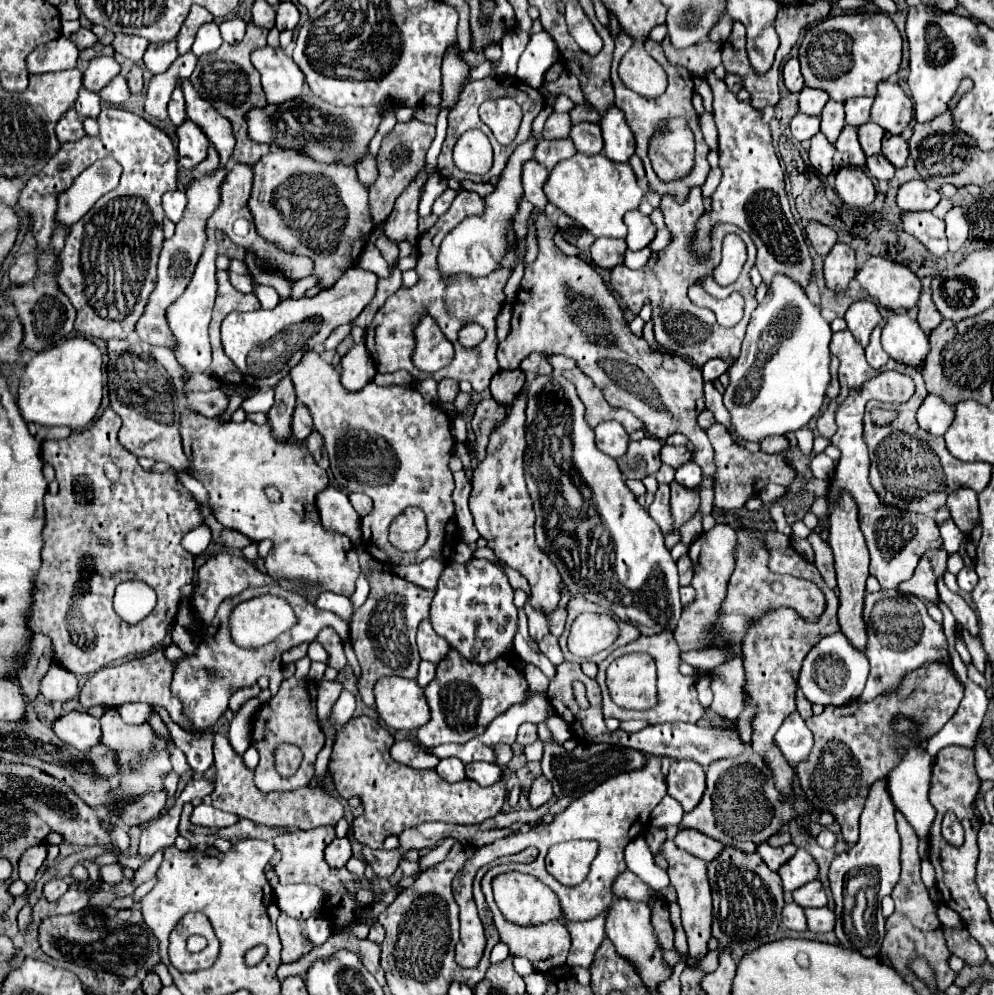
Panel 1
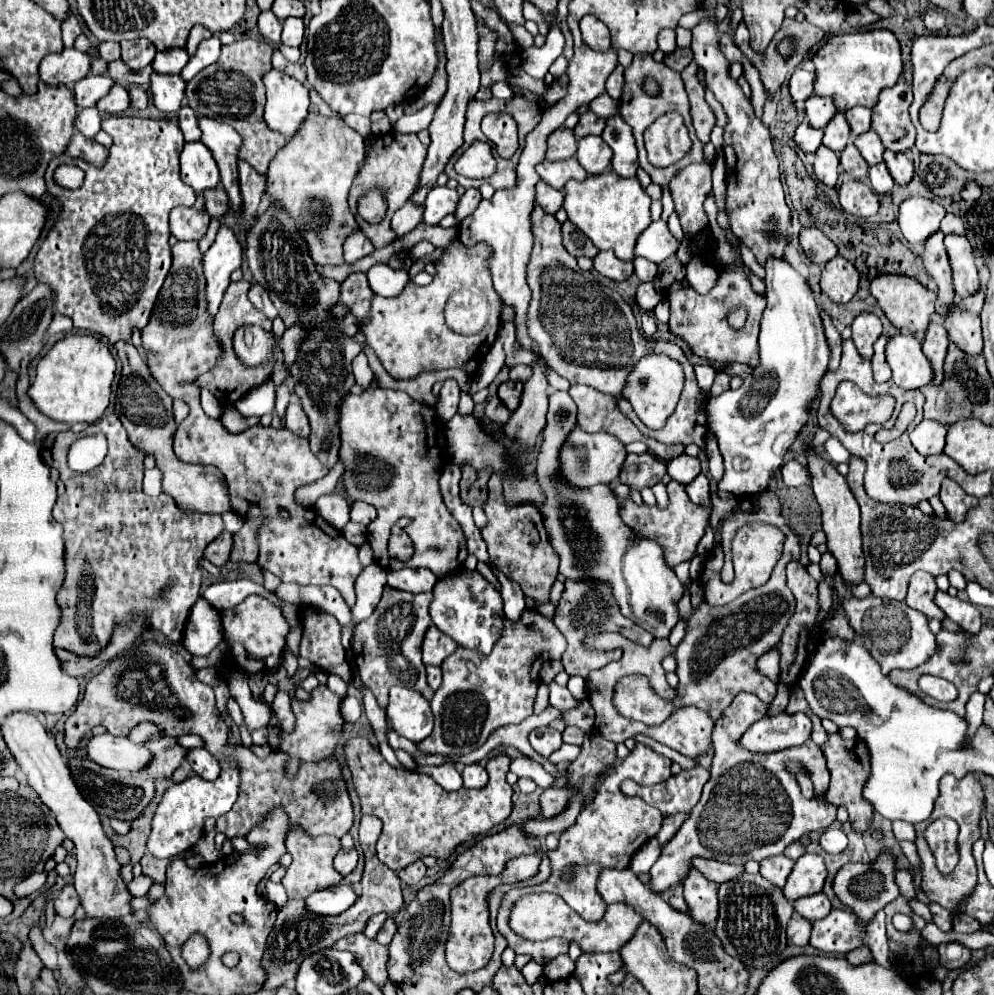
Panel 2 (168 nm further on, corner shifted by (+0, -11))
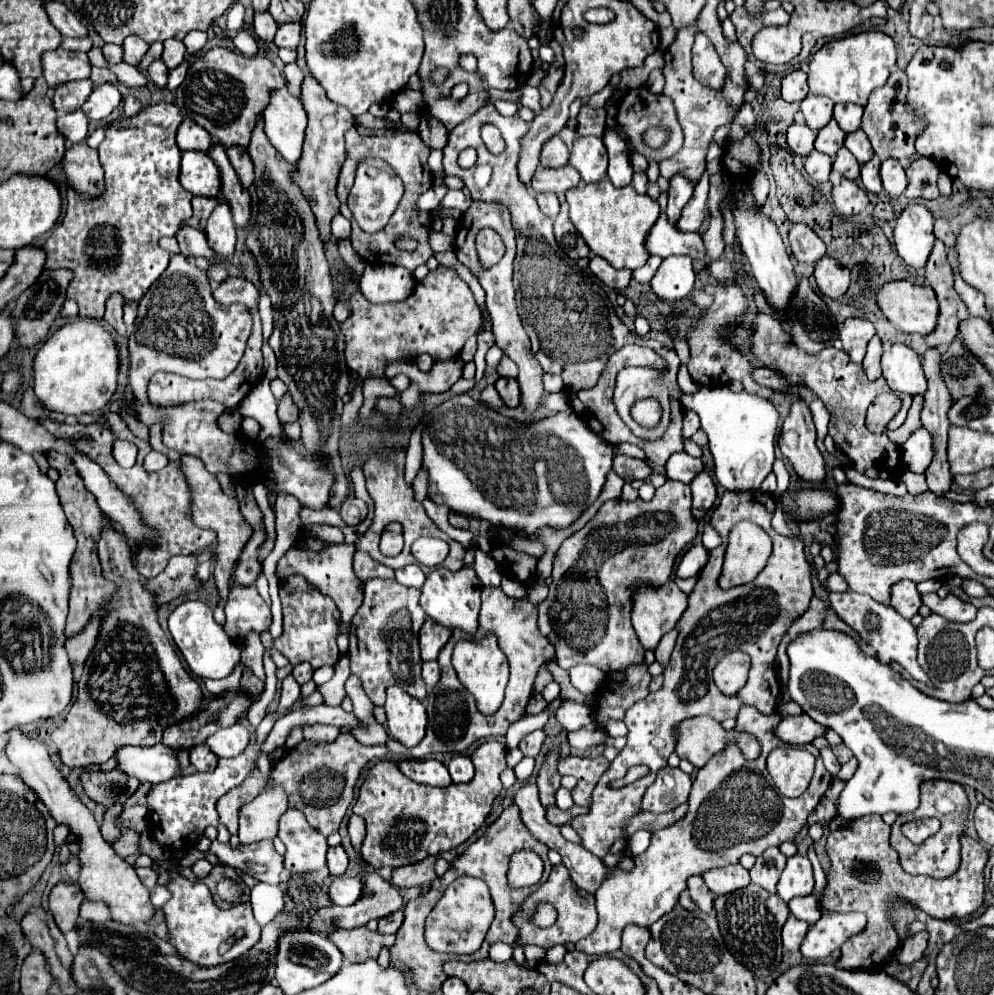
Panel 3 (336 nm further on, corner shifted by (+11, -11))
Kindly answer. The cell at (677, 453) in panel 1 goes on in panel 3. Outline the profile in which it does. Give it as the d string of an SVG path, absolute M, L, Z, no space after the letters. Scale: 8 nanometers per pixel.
M673 453L665 465L667 479L675 479L681 483L691 483L701 471L703 471L701 459L689 457L687 453Z

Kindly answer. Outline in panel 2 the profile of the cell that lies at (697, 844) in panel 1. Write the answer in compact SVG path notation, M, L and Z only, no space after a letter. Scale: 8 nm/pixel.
M696 857L692 863L706 879L710 879L714 883L726 883L726 881L736 879L740 873L744 873L742 865L720 863L716 859L700 859L700 857Z

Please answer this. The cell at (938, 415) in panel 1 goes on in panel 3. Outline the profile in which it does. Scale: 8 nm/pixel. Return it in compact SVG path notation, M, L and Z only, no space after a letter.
M919 427L909 435L909 439L901 447L901 457L903 465L913 473L923 473L929 467L933 459L933 449L931 435L925 427Z

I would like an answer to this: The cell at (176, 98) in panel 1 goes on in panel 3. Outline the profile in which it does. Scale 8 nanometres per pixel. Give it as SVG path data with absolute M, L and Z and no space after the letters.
M183 117L181 127L177 129L177 145L181 151L195 149L207 153L207 149L211 147L211 135L203 127L193 123L193 119Z

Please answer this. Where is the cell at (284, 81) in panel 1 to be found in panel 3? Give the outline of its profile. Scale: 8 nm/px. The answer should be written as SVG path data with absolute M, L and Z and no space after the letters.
M285 87L273 89L269 93L269 105L263 109L263 123L271 145L285 161L295 163L301 157L303 133L307 127L307 115L301 101Z

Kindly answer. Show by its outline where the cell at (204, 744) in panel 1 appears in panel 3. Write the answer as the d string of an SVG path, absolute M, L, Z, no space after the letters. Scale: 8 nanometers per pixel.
M197 745L189 751L189 761L191 765L201 771L201 773L207 773L207 771L213 771L217 767L217 757L205 747L205 745Z

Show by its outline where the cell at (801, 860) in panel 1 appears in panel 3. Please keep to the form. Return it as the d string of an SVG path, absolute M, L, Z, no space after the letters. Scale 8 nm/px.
M793 855L787 859L785 871L777 883L777 895L783 901L791 901L793 897L813 893L813 867L811 861L803 855Z

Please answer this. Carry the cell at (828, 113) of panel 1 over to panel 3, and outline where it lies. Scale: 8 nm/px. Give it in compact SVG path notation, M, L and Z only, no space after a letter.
M831 119L823 129L819 129L815 139L815 149L833 157L837 149L843 145L843 141L845 141L845 133L839 129L837 121Z

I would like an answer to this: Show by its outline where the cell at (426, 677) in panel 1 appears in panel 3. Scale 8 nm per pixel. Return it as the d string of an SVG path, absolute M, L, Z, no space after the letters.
M437 661L423 663L423 681L427 683L427 687L433 687L439 681L439 665L437 665Z

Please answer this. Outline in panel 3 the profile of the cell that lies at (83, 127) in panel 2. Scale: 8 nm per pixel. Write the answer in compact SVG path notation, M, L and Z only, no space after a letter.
M81 109L59 117L57 127L65 135L65 139L69 139L71 143L81 143L87 137L87 117Z

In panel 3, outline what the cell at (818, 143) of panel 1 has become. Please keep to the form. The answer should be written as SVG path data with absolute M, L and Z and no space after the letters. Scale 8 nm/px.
M813 149L813 151L807 155L805 171L809 173L809 177L811 177L813 181L823 183L823 181L827 181L827 179L829 179L831 163L833 163L833 159L831 159L829 155L825 155L825 153L821 153L821 151L815 151L815 149Z

